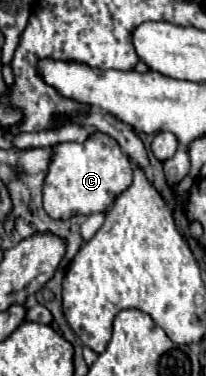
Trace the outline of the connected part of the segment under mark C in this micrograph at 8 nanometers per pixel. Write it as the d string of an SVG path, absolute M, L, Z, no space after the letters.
M97 129L81 143L55 143L43 183L43 209L53 219L69 219L71 215L91 215L105 211L131 185L133 165L121 151L119 143Z

